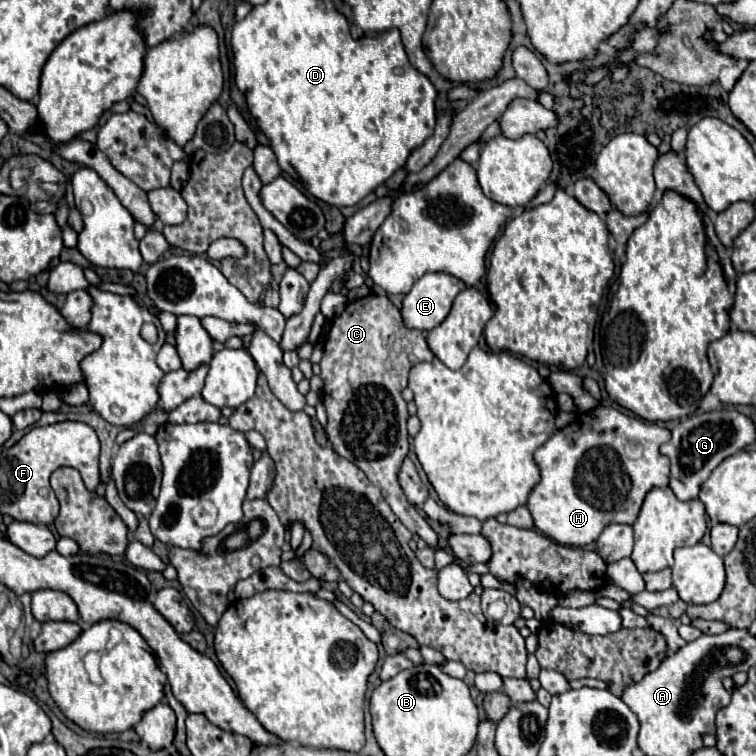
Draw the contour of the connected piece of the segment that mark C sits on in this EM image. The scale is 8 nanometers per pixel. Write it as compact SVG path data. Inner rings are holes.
M369 295L351 301L345 311L335 317L325 341L321 379L325 383L323 403L329 417L325 431L333 449L355 463L367 479L381 489L393 513L411 533L417 533L431 549L439 549L439 535L417 513L415 505L407 501L397 483L397 471L409 453L409 413L401 391L407 387L409 369L433 357L427 345L427 333L407 329L399 309L385 295Z

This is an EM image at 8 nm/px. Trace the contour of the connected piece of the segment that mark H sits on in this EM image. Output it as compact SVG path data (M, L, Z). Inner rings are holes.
M599 405L593 411L577 415L573 423L559 429L533 455L539 471L541 471L541 481L533 487L533 491L529 493L529 501L527 501L535 527L545 537L549 537L561 545L583 547L587 543L593 543L599 537L599 533L603 531L603 527L609 523L633 525L647 491L653 487L667 487L667 483L669 483L669 459L659 453L659 447L663 443L667 443L669 439L671 439L669 429L629 417L613 407ZM629 441L633 441L635 445L641 445L643 453L639 459L631 459L625 453L625 445Z

